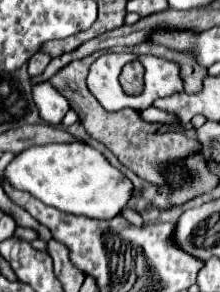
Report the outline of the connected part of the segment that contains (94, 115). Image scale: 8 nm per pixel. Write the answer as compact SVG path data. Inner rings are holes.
M91 54L83 60L73 60L69 66L65 66L63 70L59 70L57 74L51 76L51 84L69 100L71 108L79 114L81 124L85 126L87 134L95 140L99 140L101 144L105 144L123 166L127 166L129 170L133 170L139 178L151 182L151 184L159 184L163 186L165 176L163 176L163 168L177 164L193 154L197 154L201 150L201 144L189 136L185 136L183 132L163 132L157 134L157 128L161 128L161 124L157 122L145 122L141 118L141 114L133 108L125 108L119 112L107 112L105 108L99 106L99 102L93 98L93 94L87 90L85 84L85 76L89 66L95 62L97 54Z

